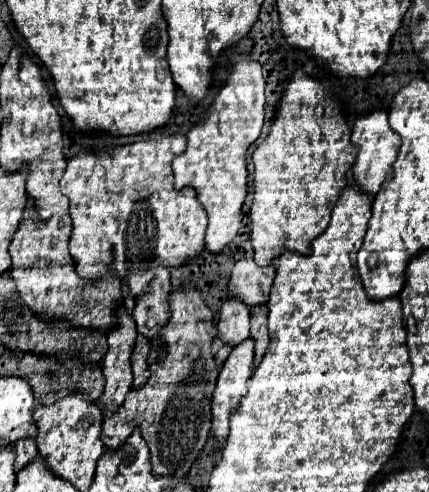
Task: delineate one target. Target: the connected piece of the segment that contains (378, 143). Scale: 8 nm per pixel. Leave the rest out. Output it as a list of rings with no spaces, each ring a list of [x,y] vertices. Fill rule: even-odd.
[[[376,110],[376,112],[370,112],[356,120],[354,130],[352,130],[352,144],[358,148],[356,164],[352,168],[354,180],[360,188],[360,192],[364,192],[368,196],[376,196],[382,182],[392,178],[392,164],[394,164],[396,152],[400,148],[400,136],[396,136],[396,132],[392,132],[392,128],[388,124],[388,114],[384,110]]]

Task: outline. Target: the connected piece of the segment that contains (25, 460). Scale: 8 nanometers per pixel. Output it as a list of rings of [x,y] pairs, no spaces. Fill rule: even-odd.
[[[34,438],[18,440],[18,442],[14,444],[14,450],[16,450],[16,464],[14,464],[14,470],[16,470],[16,472],[20,472],[22,468],[26,468],[26,466],[38,456],[38,448],[36,448]]]

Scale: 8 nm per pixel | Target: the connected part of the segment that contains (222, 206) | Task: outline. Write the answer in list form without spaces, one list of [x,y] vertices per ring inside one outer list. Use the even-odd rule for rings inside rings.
[[[240,56],[204,120],[188,132],[186,152],[172,162],[174,188],[194,188],[208,214],[206,250],[212,254],[224,252],[242,226],[242,204],[248,194],[246,150],[262,132],[264,84],[262,66],[250,56]]]

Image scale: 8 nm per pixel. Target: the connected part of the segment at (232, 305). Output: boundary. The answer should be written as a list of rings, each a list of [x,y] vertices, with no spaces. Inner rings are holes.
[[[226,300],[218,318],[218,336],[224,344],[236,346],[248,338],[250,310],[240,300]]]

